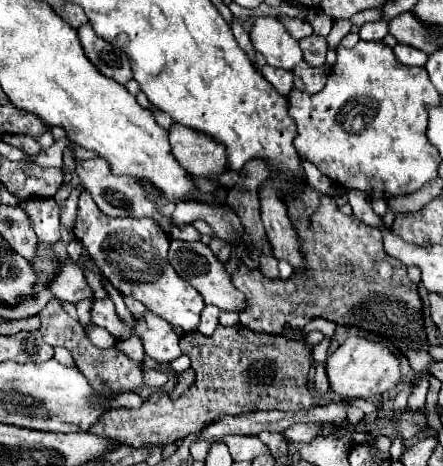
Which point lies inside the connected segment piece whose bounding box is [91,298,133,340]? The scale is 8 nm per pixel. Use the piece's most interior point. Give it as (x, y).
(103, 313)

